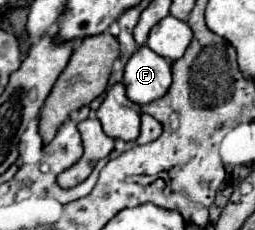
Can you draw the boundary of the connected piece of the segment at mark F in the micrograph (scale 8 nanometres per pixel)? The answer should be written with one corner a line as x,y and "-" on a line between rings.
139,46
125,64
123,84
129,100
139,106
149,104
167,94
171,86
171,64
147,46

